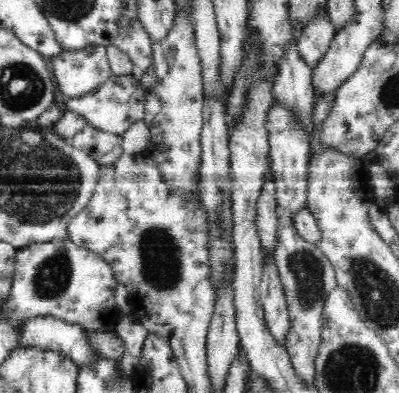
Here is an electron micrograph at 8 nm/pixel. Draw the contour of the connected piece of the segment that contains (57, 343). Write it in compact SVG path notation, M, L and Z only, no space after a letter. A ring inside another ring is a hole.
M48 316L28 317L18 324L19 346L50 349L68 356L78 366L102 358L89 346L87 330Z

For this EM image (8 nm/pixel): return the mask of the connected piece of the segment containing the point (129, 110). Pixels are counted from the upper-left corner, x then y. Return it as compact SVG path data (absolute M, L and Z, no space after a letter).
M133 73L112 75L102 86L66 102L66 110L75 112L91 126L121 135L131 124L143 120L145 114L146 90Z

